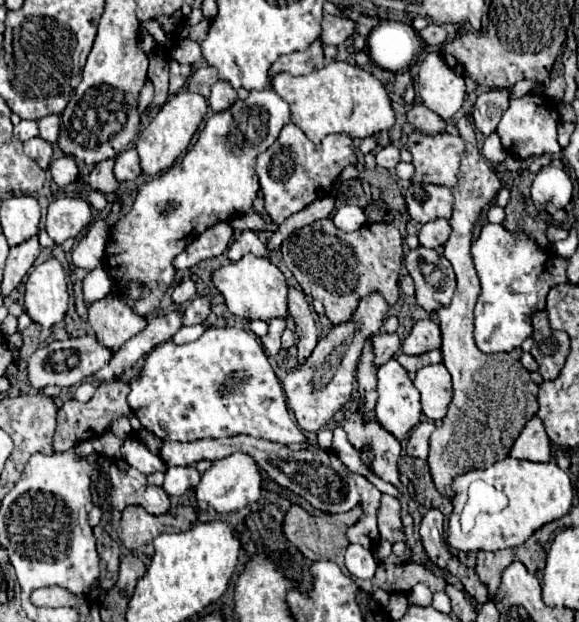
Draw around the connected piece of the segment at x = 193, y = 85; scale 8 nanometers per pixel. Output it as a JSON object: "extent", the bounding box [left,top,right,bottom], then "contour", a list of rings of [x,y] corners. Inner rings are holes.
{"extent":[188,67,218,97],"contour":[[[202,67],[196,69],[194,75],[188,81],[188,89],[190,91],[198,91],[200,95],[208,97],[210,95],[210,87],[218,81],[218,71],[214,67]]]}

